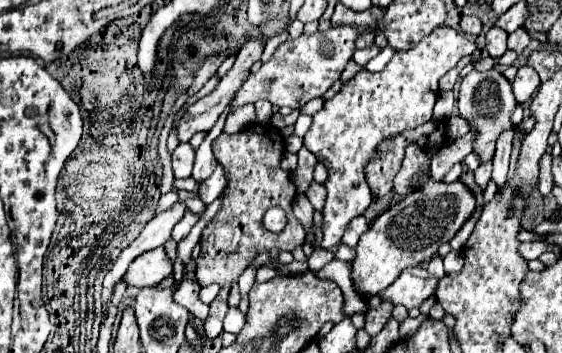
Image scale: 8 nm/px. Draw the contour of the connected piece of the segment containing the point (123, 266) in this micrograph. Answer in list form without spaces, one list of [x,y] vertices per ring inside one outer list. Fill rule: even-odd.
[[[176,202],[170,210],[154,216],[146,224],[146,228],[140,232],[140,236],[128,248],[124,248],[120,252],[118,260],[112,264],[112,268],[108,270],[108,274],[104,276],[104,282],[102,282],[102,314],[104,316],[108,314],[108,304],[110,304],[112,296],[114,296],[114,286],[126,274],[130,262],[134,258],[138,258],[140,254],[162,246],[170,238],[170,232],[174,228],[174,224],[184,216],[184,212],[186,212],[186,206],[182,202]]]

